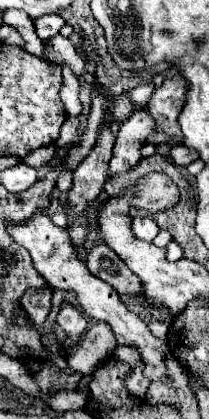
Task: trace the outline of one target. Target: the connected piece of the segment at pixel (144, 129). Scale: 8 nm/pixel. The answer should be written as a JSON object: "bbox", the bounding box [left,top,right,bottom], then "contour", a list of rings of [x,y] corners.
{"bbox":[108,111,154,175],"contour":[[[134,111],[130,119],[126,119],[120,125],[120,133],[116,137],[116,145],[110,159],[110,171],[108,175],[120,175],[138,165],[140,147],[144,145],[144,137],[148,137],[154,129],[154,119],[148,115],[148,111]]]}

